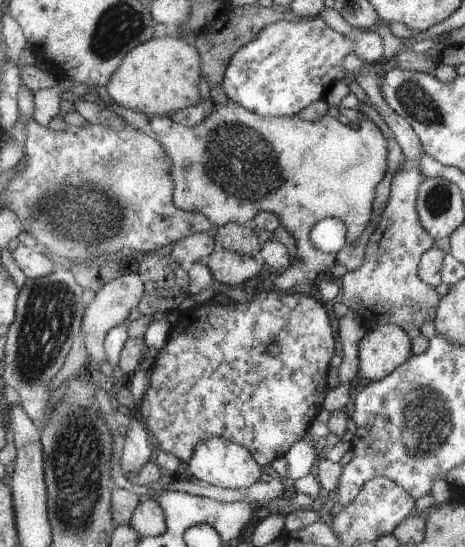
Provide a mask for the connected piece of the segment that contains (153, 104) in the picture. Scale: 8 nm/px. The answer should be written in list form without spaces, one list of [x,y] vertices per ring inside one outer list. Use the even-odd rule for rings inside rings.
[[[168,33],[129,52],[105,87],[118,106],[150,116],[167,117],[202,101],[201,69],[202,58],[196,46]]]

